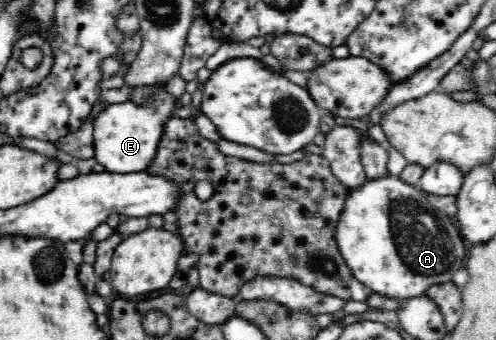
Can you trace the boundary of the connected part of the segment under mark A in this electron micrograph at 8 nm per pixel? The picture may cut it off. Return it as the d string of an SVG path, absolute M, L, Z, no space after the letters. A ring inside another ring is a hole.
M390 173L367 179L361 186L348 189L334 237L355 278L377 294L399 300L425 295L429 286L451 281L453 274L462 268L463 258L469 254L468 243L458 230L454 218L435 209L424 194L425 191L418 184L405 182Z

